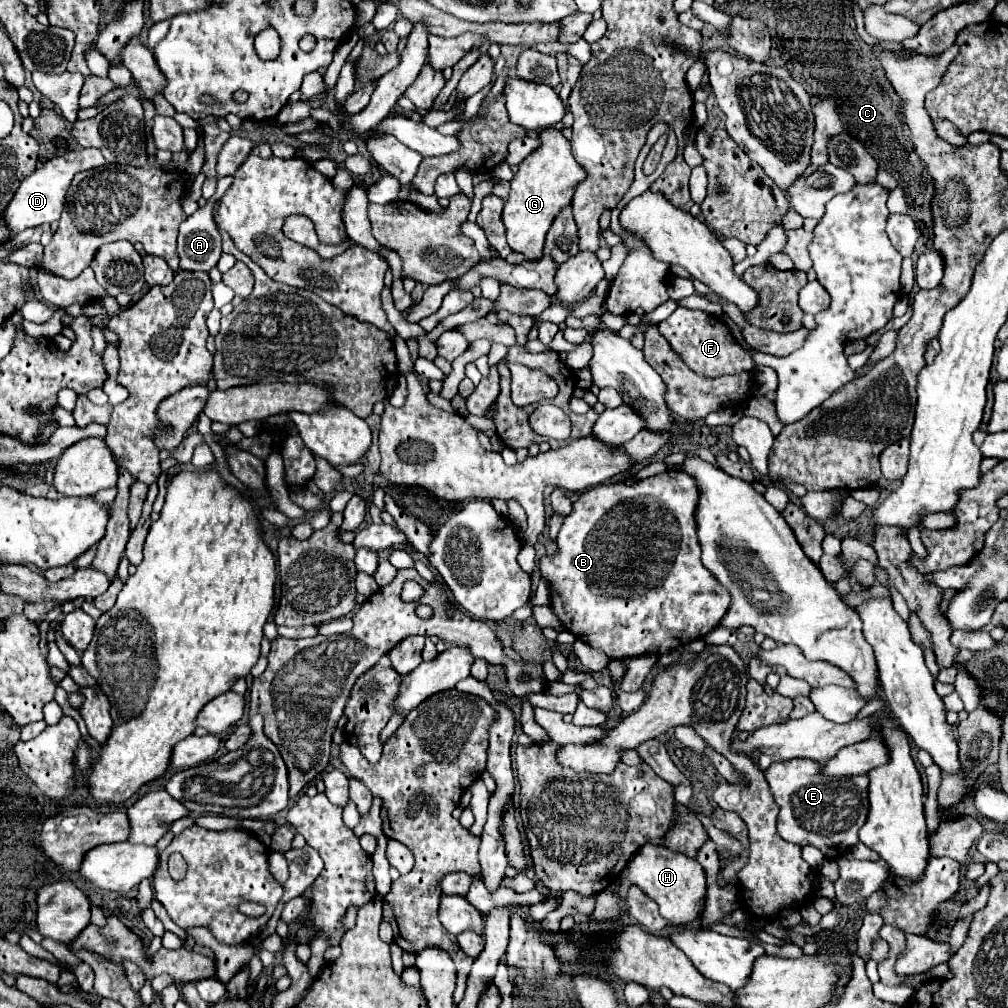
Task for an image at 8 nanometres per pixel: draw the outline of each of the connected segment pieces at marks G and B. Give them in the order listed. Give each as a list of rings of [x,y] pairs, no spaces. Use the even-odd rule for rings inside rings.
[[[546,128],[538,138],[540,146],[524,158],[510,182],[510,196],[502,212],[508,246],[514,252],[522,252],[528,260],[538,260],[542,256],[544,236],[550,230],[554,218],[572,202],[576,186],[586,180],[584,168],[572,158],[570,140],[566,140],[558,128]]]
[[[666,470],[662,474],[640,480],[634,486],[600,484],[600,486],[586,490],[580,496],[580,500],[574,502],[572,512],[566,516],[566,520],[564,520],[560,532],[558,532],[558,538],[556,538],[558,550],[552,556],[544,554],[540,558],[540,564],[538,564],[542,578],[550,586],[550,608],[558,616],[562,626],[568,632],[572,632],[578,640],[590,644],[592,648],[602,650],[610,660],[626,660],[626,658],[644,656],[644,654],[662,656],[662,654],[668,654],[668,652],[672,652],[680,646],[686,646],[686,644],[694,642],[696,638],[702,638],[708,632],[712,632],[720,624],[722,616],[728,610],[730,594],[718,584],[718,580],[700,562],[700,544],[698,544],[698,538],[696,538],[696,522],[694,522],[696,502],[698,502],[698,490],[696,490],[694,478],[690,478],[690,476],[686,476],[684,472],[678,472],[678,470]]]

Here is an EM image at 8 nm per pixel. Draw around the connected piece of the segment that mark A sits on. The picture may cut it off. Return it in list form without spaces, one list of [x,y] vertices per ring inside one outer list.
[[[224,176],[218,180],[216,194],[206,202],[204,208],[198,208],[192,216],[188,216],[180,224],[178,234],[178,256],[180,270],[206,270],[210,272],[222,254],[220,250],[220,234],[216,230],[212,218],[212,204],[224,196],[224,192],[234,182],[232,176]]]

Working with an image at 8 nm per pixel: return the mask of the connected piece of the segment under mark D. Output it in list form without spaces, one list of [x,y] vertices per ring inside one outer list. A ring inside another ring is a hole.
[[[84,148],[84,150],[66,152],[62,156],[50,158],[46,164],[42,164],[40,168],[36,168],[30,176],[26,176],[20,182],[20,188],[16,190],[14,198],[6,206],[6,212],[2,214],[4,226],[12,234],[18,234],[18,232],[22,232],[26,228],[34,228],[34,226],[42,226],[42,224],[50,224],[50,222],[58,220],[60,218],[60,212],[62,212],[64,196],[68,192],[68,186],[70,186],[74,174],[80,172],[80,170],[98,168],[102,164],[104,164],[104,156],[96,148]]]

